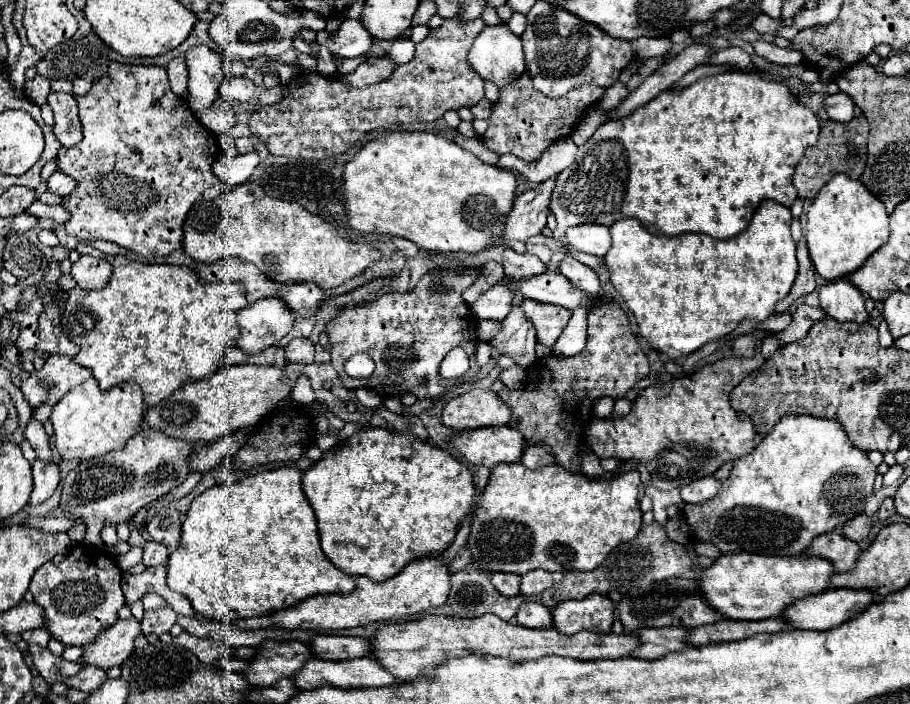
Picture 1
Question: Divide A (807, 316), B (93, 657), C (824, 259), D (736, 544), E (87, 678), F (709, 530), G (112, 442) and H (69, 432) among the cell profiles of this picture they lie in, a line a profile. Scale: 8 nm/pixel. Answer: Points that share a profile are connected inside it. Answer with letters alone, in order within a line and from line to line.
A
B
C
D F
E
G H

